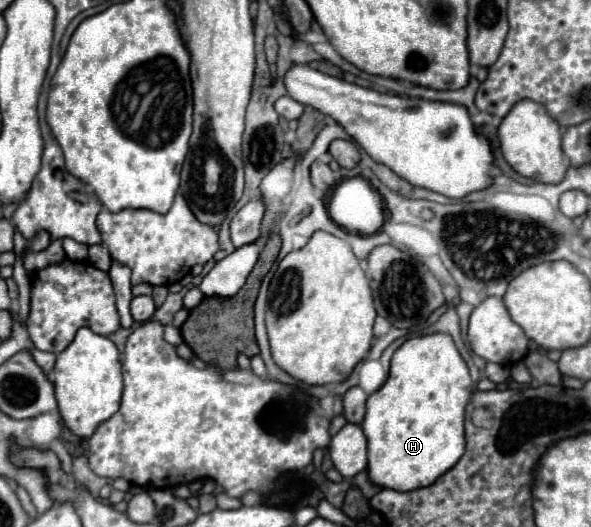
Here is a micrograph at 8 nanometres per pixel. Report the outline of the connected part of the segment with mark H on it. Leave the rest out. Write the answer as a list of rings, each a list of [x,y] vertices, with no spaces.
[[[430,334],[406,340],[392,356],[386,384],[368,396],[362,430],[368,438],[368,478],[374,486],[408,492],[432,486],[464,454],[464,410],[472,396],[472,380],[448,334]]]

